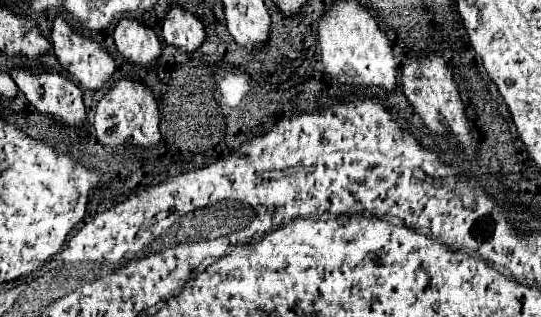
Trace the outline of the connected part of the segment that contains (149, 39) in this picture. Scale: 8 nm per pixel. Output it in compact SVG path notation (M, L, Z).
M122 18L116 24L112 36L122 58L148 68L156 66L162 54L162 48L160 48L160 40L156 32L150 26L134 18Z

